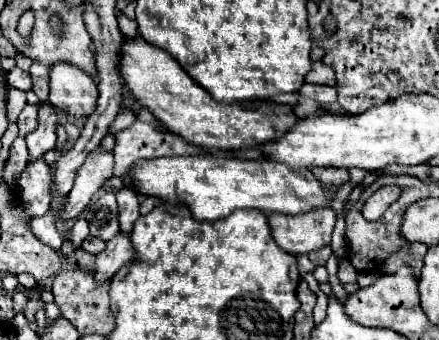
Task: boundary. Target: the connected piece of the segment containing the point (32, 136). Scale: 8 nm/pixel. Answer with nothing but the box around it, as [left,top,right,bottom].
[26,103,56,163]

